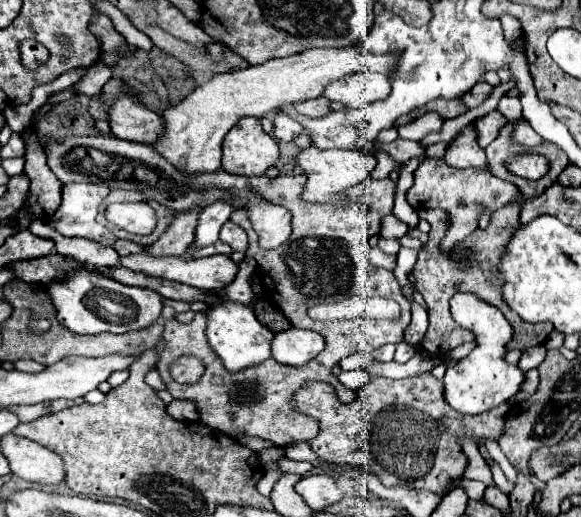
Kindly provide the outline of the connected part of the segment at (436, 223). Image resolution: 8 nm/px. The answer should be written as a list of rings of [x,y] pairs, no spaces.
[[[515,200],[503,208],[499,208],[497,212],[493,212],[491,222],[487,228],[477,228],[475,232],[471,232],[465,240],[473,240],[473,248],[469,248],[465,252],[467,256],[467,264],[463,264],[461,256],[457,258],[453,252],[443,252],[441,250],[441,240],[447,232],[447,224],[449,224],[449,214],[445,214],[443,210],[421,210],[419,218],[425,218],[431,224],[431,232],[429,232],[429,242],[427,246],[419,252],[419,260],[415,264],[415,278],[417,278],[417,290],[421,292],[427,310],[429,310],[429,328],[423,336],[423,350],[429,352],[435,358],[443,358],[445,354],[449,354],[453,348],[457,348],[463,342],[471,342],[473,340],[473,332],[461,328],[449,312],[449,300],[455,292],[469,292],[475,294],[479,300],[489,302],[491,306],[497,306],[509,320],[509,324],[513,326],[513,340],[509,340],[507,348],[513,350],[527,350],[531,346],[539,346],[545,344],[547,336],[553,330],[553,324],[549,322],[539,322],[539,324],[529,324],[523,322],[523,336],[521,336],[521,318],[517,314],[513,314],[513,310],[505,304],[501,286],[503,286],[503,276],[499,272],[499,262],[501,256],[505,252],[505,246],[509,244],[509,240],[513,238],[515,230],[519,228],[519,214],[521,214],[521,200]]]

